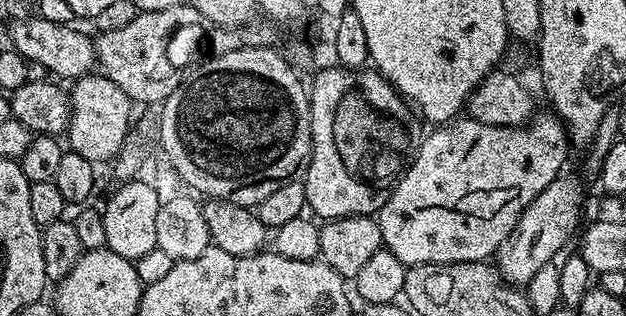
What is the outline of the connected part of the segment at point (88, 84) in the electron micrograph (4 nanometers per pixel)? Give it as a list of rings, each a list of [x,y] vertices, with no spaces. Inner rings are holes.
[[[91,74],[73,81],[69,89],[70,97],[70,136],[69,151],[88,158],[95,166],[113,161],[121,150],[124,140],[132,129],[130,108],[132,102],[116,82],[112,82],[105,74]]]

